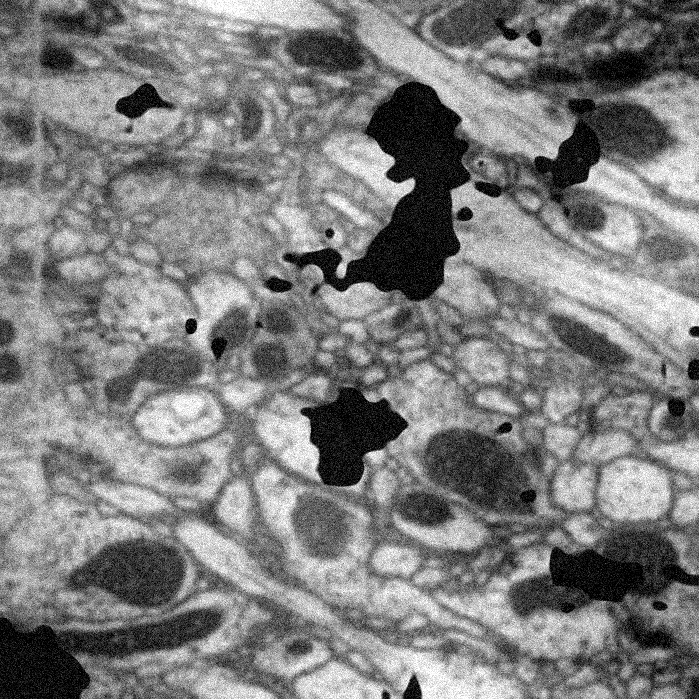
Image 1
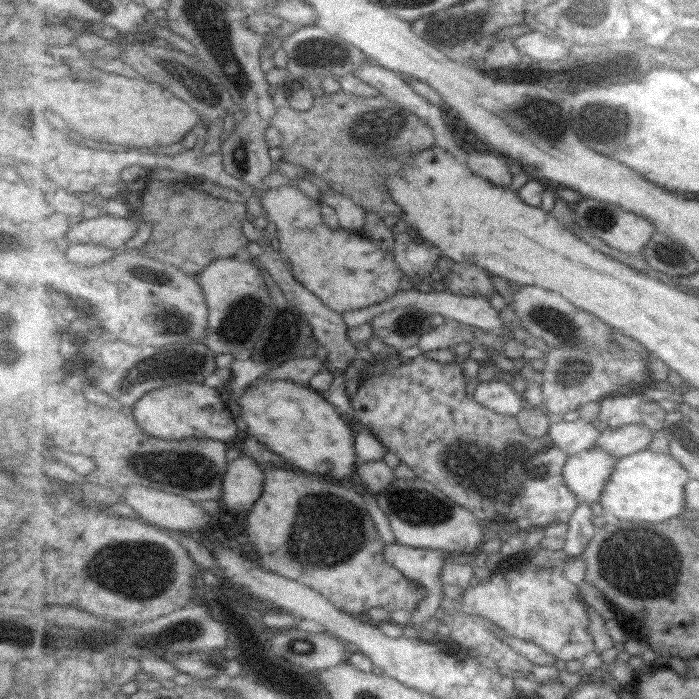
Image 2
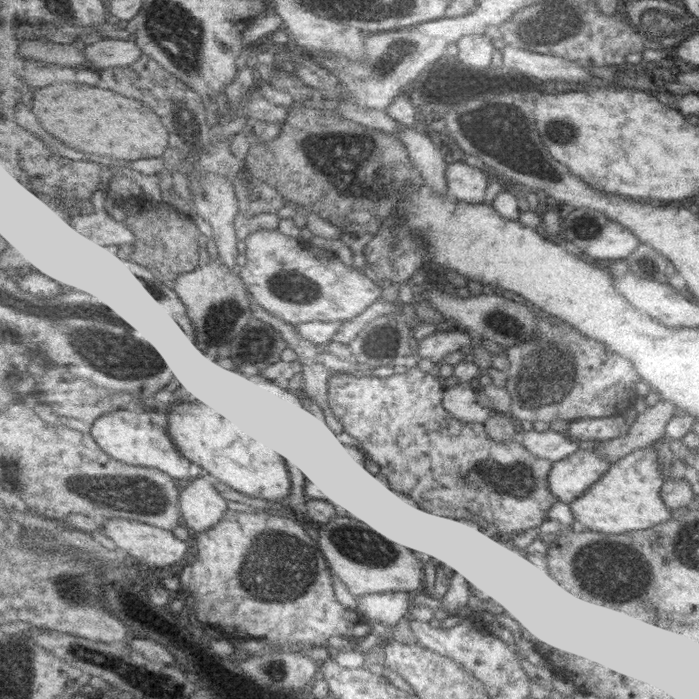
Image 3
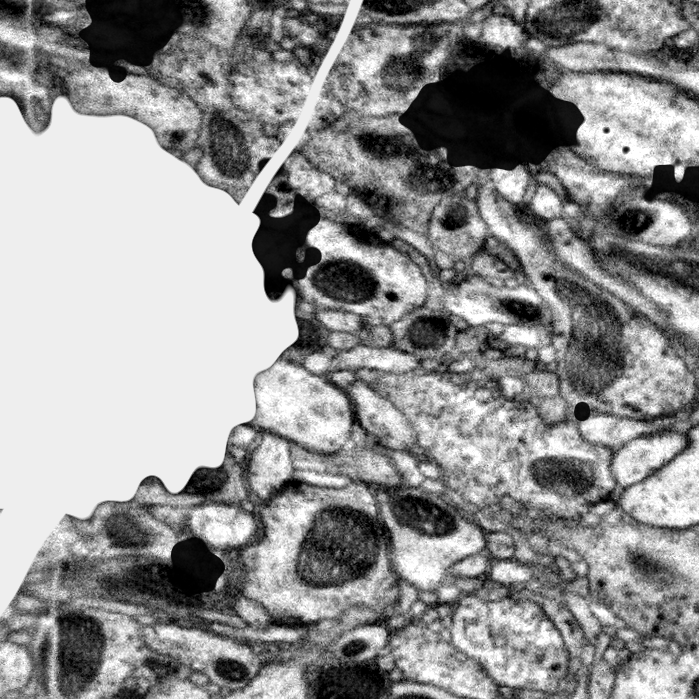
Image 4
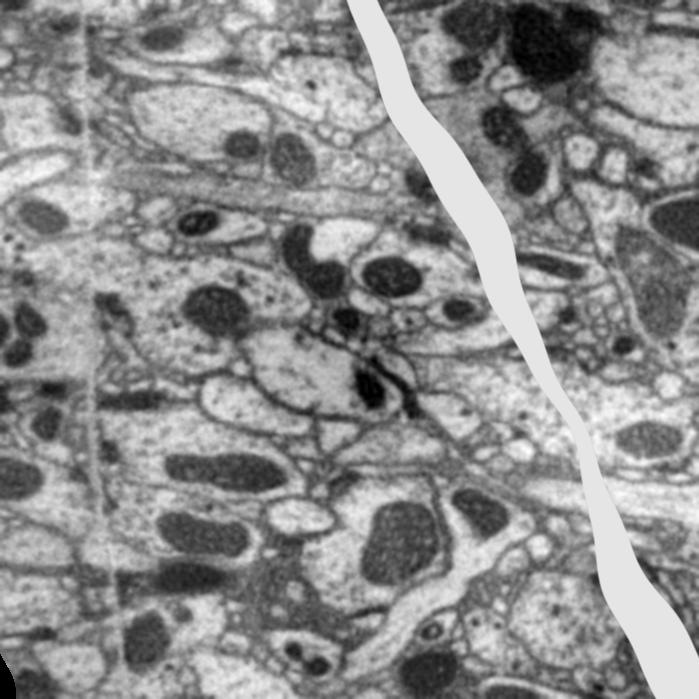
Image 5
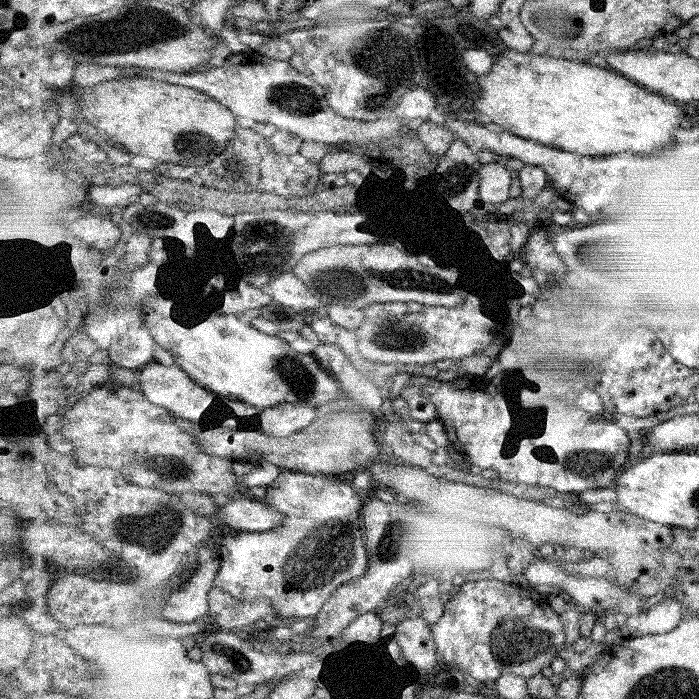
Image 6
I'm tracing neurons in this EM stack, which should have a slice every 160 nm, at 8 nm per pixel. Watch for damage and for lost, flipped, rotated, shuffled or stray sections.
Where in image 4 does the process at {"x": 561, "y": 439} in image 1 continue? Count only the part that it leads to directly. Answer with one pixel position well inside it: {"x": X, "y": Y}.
{"x": 603, "y": 429}

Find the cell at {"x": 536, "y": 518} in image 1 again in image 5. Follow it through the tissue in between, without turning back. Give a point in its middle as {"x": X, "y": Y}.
{"x": 628, "y": 426}

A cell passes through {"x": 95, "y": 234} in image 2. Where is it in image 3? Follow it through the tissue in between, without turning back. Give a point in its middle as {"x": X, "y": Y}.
{"x": 100, "y": 229}

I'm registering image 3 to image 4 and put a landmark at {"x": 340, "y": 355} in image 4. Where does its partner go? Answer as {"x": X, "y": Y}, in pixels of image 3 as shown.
{"x": 297, "y": 359}

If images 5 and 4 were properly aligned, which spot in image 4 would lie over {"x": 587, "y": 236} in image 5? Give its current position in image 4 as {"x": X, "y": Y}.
{"x": 519, "y": 269}

